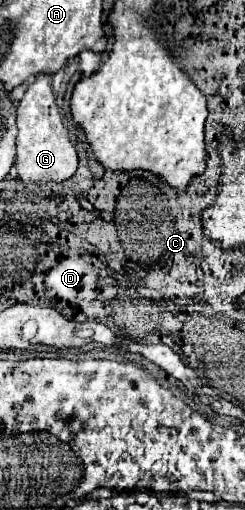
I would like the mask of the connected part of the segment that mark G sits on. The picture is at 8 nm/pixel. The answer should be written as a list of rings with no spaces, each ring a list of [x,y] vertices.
[[[41,74],[29,84],[25,96],[17,108],[17,176],[29,182],[63,182],[71,178],[77,170],[77,150],[69,138],[69,130],[63,124],[63,116],[55,102],[55,92],[51,86],[51,74]]]

